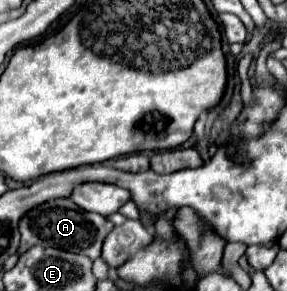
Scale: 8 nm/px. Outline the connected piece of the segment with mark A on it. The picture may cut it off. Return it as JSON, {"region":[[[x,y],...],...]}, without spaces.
{"region":[[[70,198],[48,200],[22,216],[22,220],[18,224],[18,230],[22,234],[18,254],[22,256],[28,248],[40,244],[40,246],[52,246],[52,248],[62,248],[62,250],[70,250],[76,254],[84,254],[84,256],[96,260],[96,258],[100,258],[104,238],[108,236],[108,232],[112,232],[112,228],[114,228],[114,224],[108,218],[78,208]]]}

